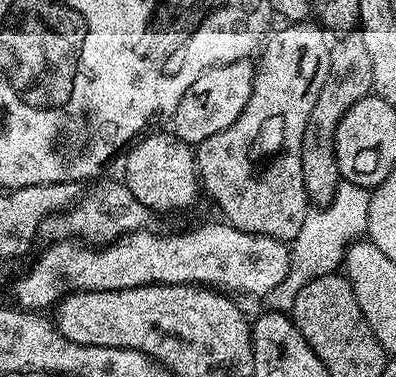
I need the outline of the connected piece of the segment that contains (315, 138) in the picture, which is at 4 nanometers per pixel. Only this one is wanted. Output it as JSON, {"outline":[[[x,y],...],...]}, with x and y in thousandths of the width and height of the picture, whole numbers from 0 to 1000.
{"outline":[[[869,90],[859,109],[846,109],[833,133],[833,186],[823,218],[813,218],[813,241],[793,292],[783,292],[783,316],[773,321],[773,345],[763,345],[763,483],[773,493],[780,533],[798,546],[836,538],[846,507],[864,480],[854,451],[854,408],[843,398],[843,366],[864,302],[914,260],[942,241],[944,183],[934,175],[934,143],[924,135],[924,111],[904,90]]]}

